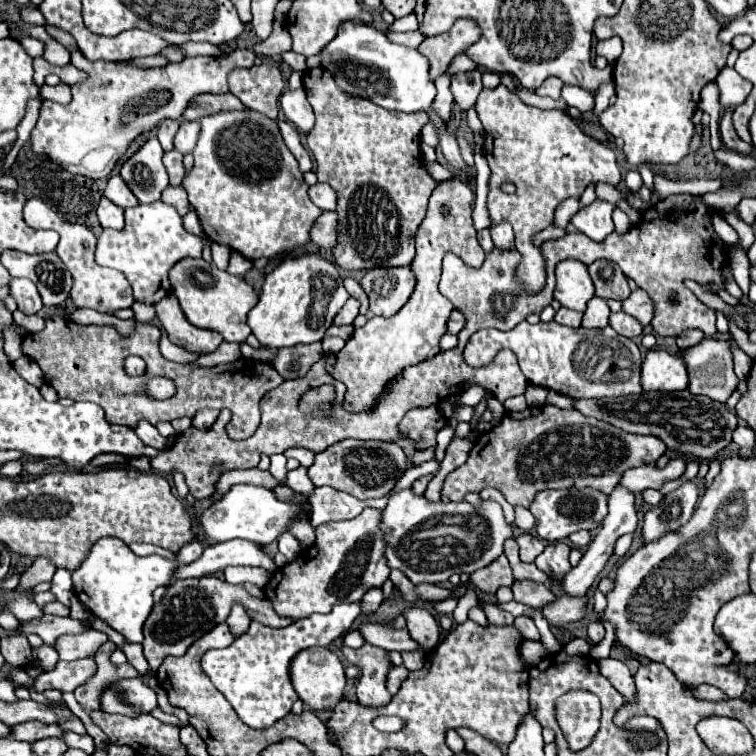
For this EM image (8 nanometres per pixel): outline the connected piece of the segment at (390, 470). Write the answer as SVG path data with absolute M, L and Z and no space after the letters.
M345 439L341 443L335 443L333 447L321 451L315 455L315 463L309 467L307 475L315 487L329 485L337 491L345 491L359 501L365 499L377 499L389 495L389 491L395 487L399 477L409 467L409 459L405 457L403 449L395 443L385 441L359 441L359 439Z

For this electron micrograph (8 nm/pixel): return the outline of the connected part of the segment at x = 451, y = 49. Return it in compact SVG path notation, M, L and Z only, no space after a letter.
M457 19L457 23L447 33L427 37L419 47L419 53L427 55L431 61L431 79L445 73L453 57L465 53L469 45L477 43L479 37L481 29L477 23L473 23L473 19Z

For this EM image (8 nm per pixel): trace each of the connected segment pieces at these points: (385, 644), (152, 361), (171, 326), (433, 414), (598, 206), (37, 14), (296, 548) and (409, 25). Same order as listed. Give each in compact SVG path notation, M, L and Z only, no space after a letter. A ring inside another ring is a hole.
M363 623L361 625L361 635L367 643L377 645L385 651L417 651L419 645L411 639L407 629L395 629L387 625L373 625L373 623Z
M53 315L45 319L45 327L37 333L29 333L21 341L23 355L37 361L43 371L45 383L49 383L59 397L71 401L91 401L105 409L107 421L115 425L125 425L135 429L141 419L147 419L151 425L159 421L173 421L177 417L193 417L197 409L229 409L233 413L227 423L227 435L231 439L247 439L257 431L257 409L261 397L283 383L281 375L271 363L237 359L225 365L211 369L201 369L195 365L181 365L175 361L163 359L159 353L159 335L161 331L151 323L137 323L133 335L121 337L111 325L77 325L67 317ZM129 355L137 355L145 361L145 373L131 377L123 369L123 361ZM163 375L175 381L177 395L165 401L153 401L141 397L141 387L153 377Z
M165 295L165 299L161 299L155 305L157 311L157 319L161 321L163 329L169 335L169 341L191 351L191 353L213 353L219 345L221 345L221 335L213 333L213 331L205 331L199 327L191 327L191 323L185 319L181 305L177 303L177 297Z
M417 407L403 415L399 429L401 435L411 439L415 443L415 449L427 449L435 447L437 433L447 425L447 419L441 415L437 407Z
M593 201L591 205L587 205L585 209L581 209L573 219L571 219L571 225L585 233L589 239L593 241L601 241L605 239L609 233L613 233L613 219L611 219L611 213L613 213L615 205L611 205L609 201Z
M25 7L25 9L21 11L21 19L23 19L25 23L29 23L29 25L41 25L41 27L47 25L45 17L41 15L41 11L39 11L37 7Z
M283 533L283 535L279 537L279 551L281 551L289 561L293 561L293 559L297 559L297 555L299 555L299 551L301 551L301 543L299 543L291 533Z
M413 13L403 17L403 19L397 19L391 27L387 27L385 33L389 33L389 31L411 31L411 29L417 29L417 19Z

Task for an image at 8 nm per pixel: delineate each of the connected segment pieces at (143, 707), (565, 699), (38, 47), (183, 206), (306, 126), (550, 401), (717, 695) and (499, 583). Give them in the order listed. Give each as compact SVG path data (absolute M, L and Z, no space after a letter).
M141 677L123 679L113 683L101 693L101 711L105 713L121 713L127 717L151 713L157 707L157 695L143 683Z
M583 689L569 691L556 700L555 713L569 749L581 751L589 747L599 731L601 719L601 703L597 695Z
M23 37L23 39L19 39L19 43L23 45L23 49L25 49L31 57L41 57L43 51L45 51L45 43L39 41L39 39L33 39L33 37Z
M167 187L167 189L163 191L161 201L173 205L173 207L179 211L181 217L187 215L187 211L189 211L189 199L187 199L187 191L185 191L183 187Z
M287 89L281 95L281 109L283 109L285 117L295 127L299 127L299 131L303 131L303 133L311 131L311 127L315 123L315 115L313 115L313 109L311 109L303 89Z
M549 391L549 393L547 393L545 403L547 403L547 405L555 405L555 407L563 407L563 409L565 409L565 407L573 409L573 399L569 399L569 397L561 395L561 393L555 393L555 391Z
M701 685L701 687L693 687L693 695L697 699L707 699L707 701L725 701L727 695L715 687L709 687L709 685Z
M501 555L489 567L483 567L471 575L471 583L483 593L491 593L491 595L495 595L499 587L511 587L513 581L515 579L505 555Z

